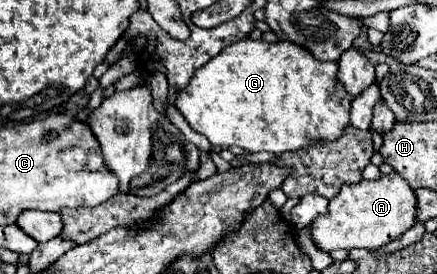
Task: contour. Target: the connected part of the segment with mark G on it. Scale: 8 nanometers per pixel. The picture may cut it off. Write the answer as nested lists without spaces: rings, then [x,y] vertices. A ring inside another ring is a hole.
[[[238,40],[236,44],[226,46],[218,56],[214,56],[206,66],[198,68],[190,80],[190,84],[186,88],[182,88],[176,96],[174,106],[180,110],[180,114],[184,116],[184,120],[190,124],[192,130],[204,134],[212,146],[216,148],[228,148],[228,146],[240,146],[242,150],[254,154],[254,152],[274,152],[274,154],[282,154],[288,150],[300,150],[302,146],[310,146],[310,142],[314,140],[338,140],[344,132],[344,128],[348,126],[348,114],[350,114],[350,94],[344,90],[344,86],[338,82],[336,78],[336,62],[316,62],[314,56],[310,56],[310,52],[306,52],[302,46],[294,46],[292,42],[264,42],[264,40]]]

